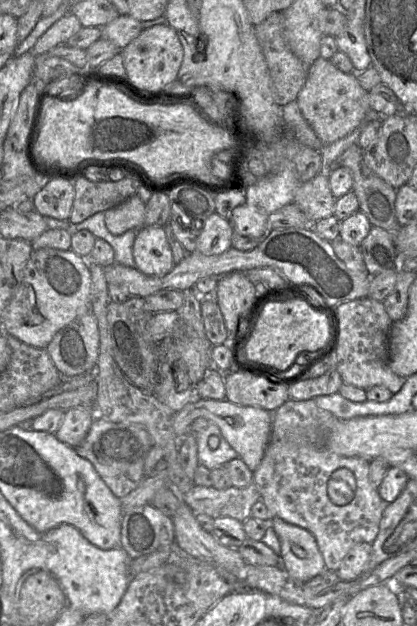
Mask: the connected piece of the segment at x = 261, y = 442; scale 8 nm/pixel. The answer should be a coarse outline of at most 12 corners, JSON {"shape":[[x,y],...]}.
{"shape":[[227,399],[189,402],[172,417],[179,441],[200,417],[252,472],[271,438],[272,412]]}

